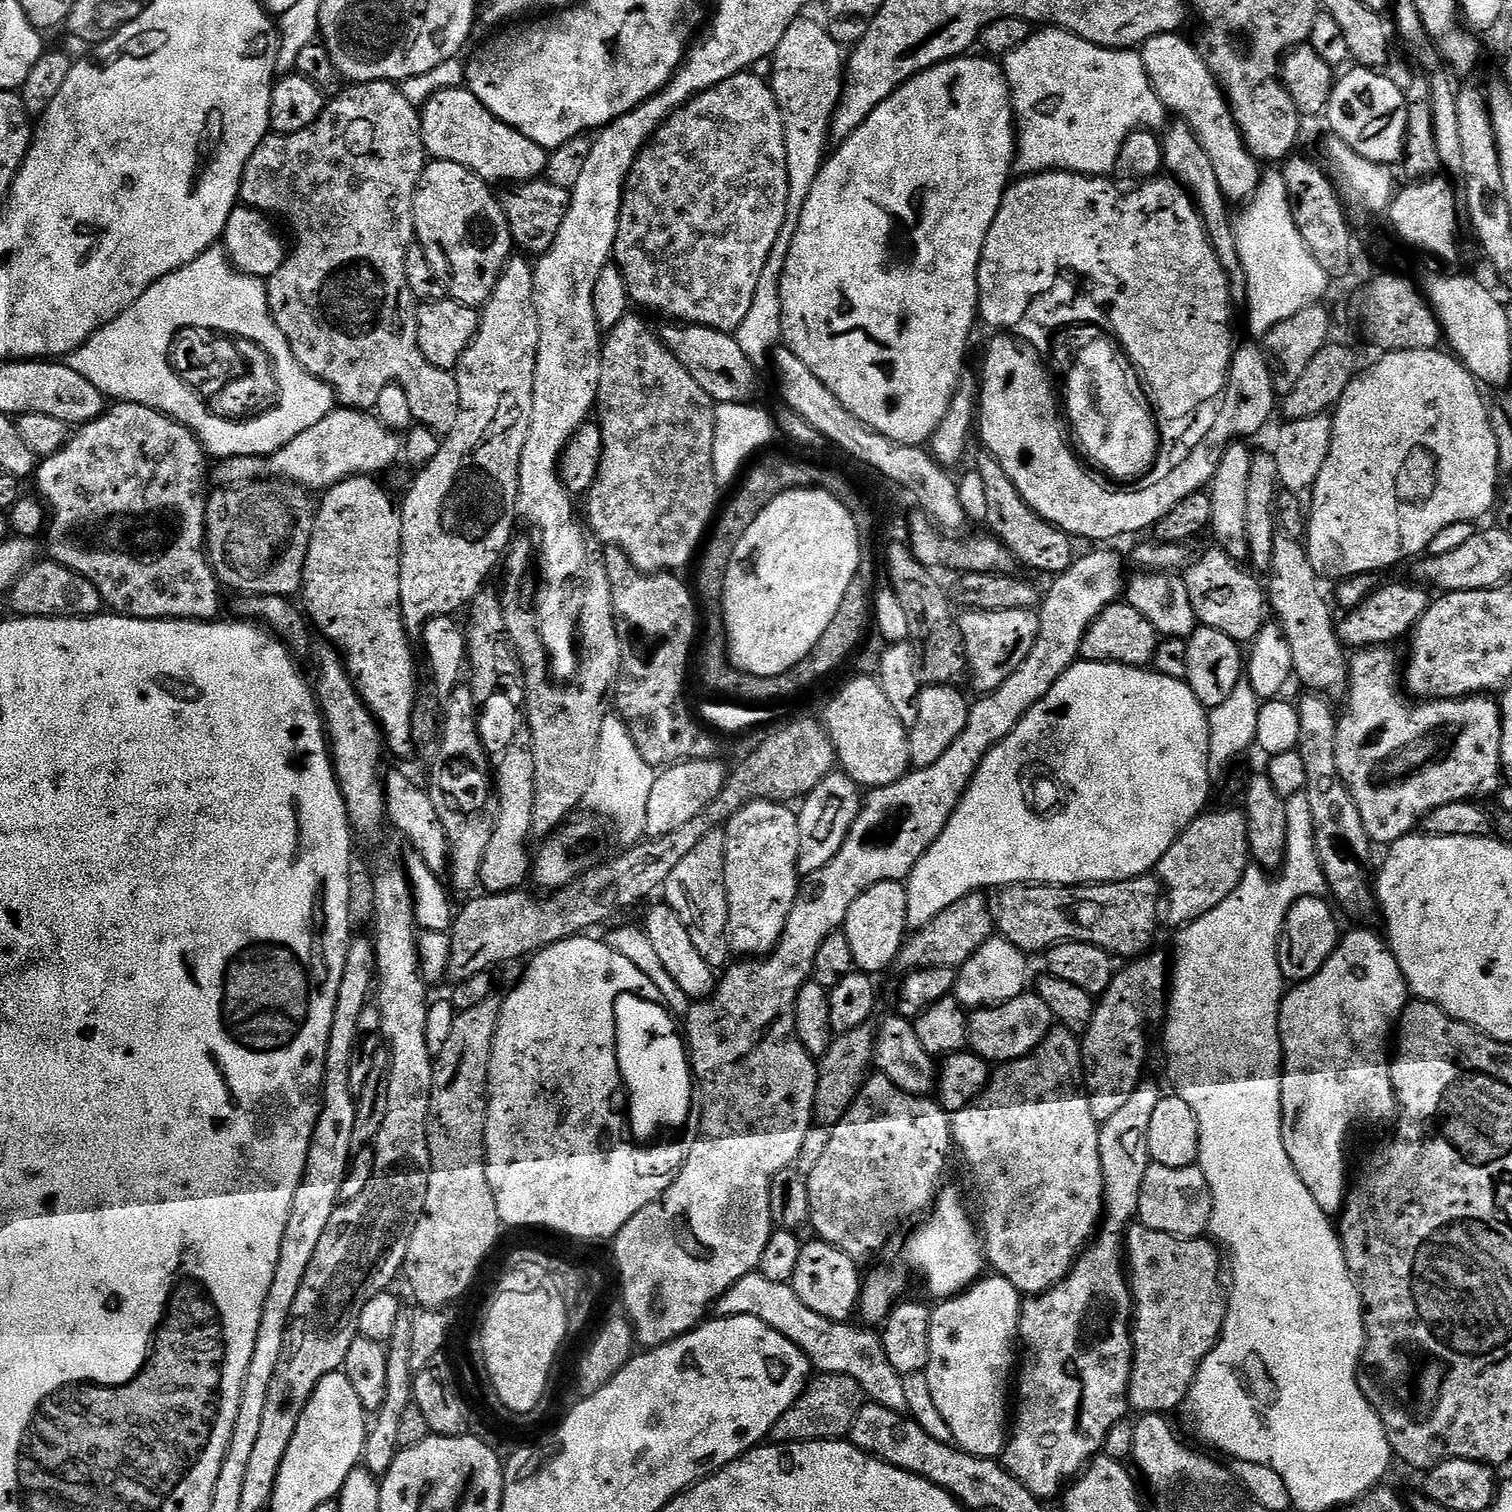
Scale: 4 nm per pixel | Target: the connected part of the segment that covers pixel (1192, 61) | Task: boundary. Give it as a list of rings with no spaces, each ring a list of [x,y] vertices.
[[[1175,32],[1158,34],[1139,49],[1150,86],[1164,103],[1165,109],[1171,115],[1172,112],[1176,115],[1173,117],[1188,124],[1192,133],[1200,140],[1202,150],[1206,150],[1206,155],[1210,158],[1210,166],[1214,166],[1214,178],[1218,180],[1225,200],[1247,202],[1256,195],[1256,188],[1260,185],[1261,165],[1245,148],[1232,117],[1232,109],[1229,108],[1220,85],[1204,65],[1197,49],[1193,45],[1191,48],[1182,37],[1183,35]]]

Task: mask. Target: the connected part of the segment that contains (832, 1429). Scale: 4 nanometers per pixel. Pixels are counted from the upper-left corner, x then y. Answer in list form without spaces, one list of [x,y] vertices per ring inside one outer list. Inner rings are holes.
[[[817,1375],[805,1387],[797,1404],[790,1410],[786,1410],[782,1418],[778,1418],[770,1433],[771,1443],[801,1444],[815,1440],[843,1440],[851,1433],[860,1409],[865,1403],[866,1397],[862,1386],[858,1386],[854,1378]]]

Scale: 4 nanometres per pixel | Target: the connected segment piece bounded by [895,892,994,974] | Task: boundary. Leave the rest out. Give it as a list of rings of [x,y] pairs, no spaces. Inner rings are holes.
[[[972,892],[938,914],[926,927],[913,931],[905,939],[896,958],[901,973],[921,972],[923,968],[959,969],[984,943],[994,936],[994,912],[987,895]]]

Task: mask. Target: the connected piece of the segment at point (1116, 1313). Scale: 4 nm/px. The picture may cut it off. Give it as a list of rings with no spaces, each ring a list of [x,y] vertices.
[[[1141,1082],[1134,1090],[1134,1094],[1130,1094],[1126,1098],[1126,1103],[1122,1105],[1121,1109],[1105,1124],[1100,1125],[1100,1157],[1102,1158],[1102,1178],[1104,1179],[1102,1223],[1099,1225],[1091,1243],[1077,1256],[1075,1264],[1068,1272],[1068,1277],[1062,1282],[1058,1282],[1050,1291],[1042,1293],[1041,1296],[1025,1299],[1020,1310],[1020,1334],[1018,1337],[1019,1343],[1022,1345],[1022,1355],[1018,1360],[1020,1409],[1017,1412],[1015,1409],[1014,1423],[1011,1425],[1010,1435],[1007,1437],[1002,1453],[1002,1463],[1006,1471],[1014,1478],[1018,1478],[1018,1482],[1022,1482],[1026,1486],[1026,1490],[1030,1490],[1030,1494],[1034,1494],[1041,1502],[1048,1502],[1051,1496],[1057,1495],[1056,1497],[1059,1497],[1065,1491],[1066,1485],[1075,1480],[1092,1463],[1096,1456],[1103,1453],[1104,1443],[1110,1434],[1110,1430],[1119,1420],[1125,1419],[1130,1412],[1128,1407],[1128,1383],[1132,1373],[1132,1317],[1134,1309],[1126,1271],[1126,1233],[1133,1221],[1137,1219],[1136,1211],[1138,1210],[1138,1198],[1142,1194],[1142,1178],[1146,1178],[1146,1170],[1150,1163],[1146,1134],[1150,1130],[1150,1118],[1158,1106],[1161,1095],[1162,1089],[1158,1085]]]

